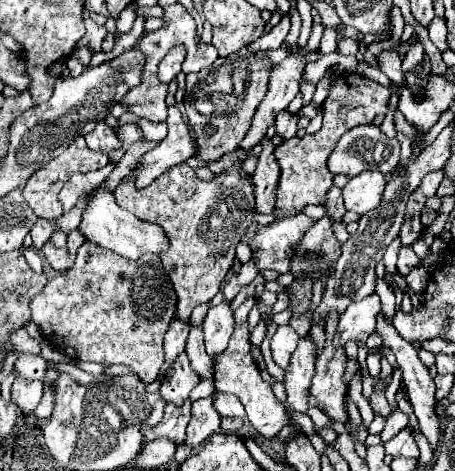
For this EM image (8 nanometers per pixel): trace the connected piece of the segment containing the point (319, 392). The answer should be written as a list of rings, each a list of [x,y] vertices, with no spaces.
[[[332,311],[326,321],[326,343],[322,353],[316,357],[316,375],[312,379],[310,393],[324,407],[324,413],[334,421],[346,421],[348,413],[344,407],[346,385],[342,383],[344,367],[346,367],[346,351],[344,347],[334,347],[334,331],[338,325],[338,311]]]

